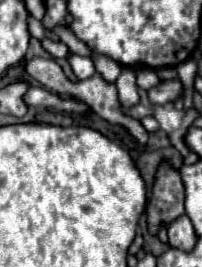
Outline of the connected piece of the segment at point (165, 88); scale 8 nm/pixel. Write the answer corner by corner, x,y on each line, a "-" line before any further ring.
175,79
175,81
161,81
159,85
151,87
147,91
147,97
153,105
165,105
169,101
175,101
179,95
183,93
183,87
181,87
181,81

